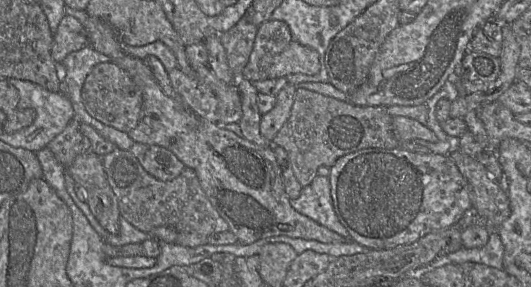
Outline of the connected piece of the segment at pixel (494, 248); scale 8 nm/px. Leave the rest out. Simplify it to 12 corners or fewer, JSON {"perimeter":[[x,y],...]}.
{"perimeter":[[491,231],[483,247],[441,254],[431,267],[474,262],[504,269],[504,245]]}

